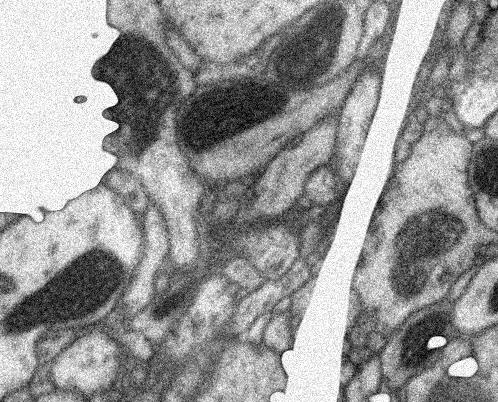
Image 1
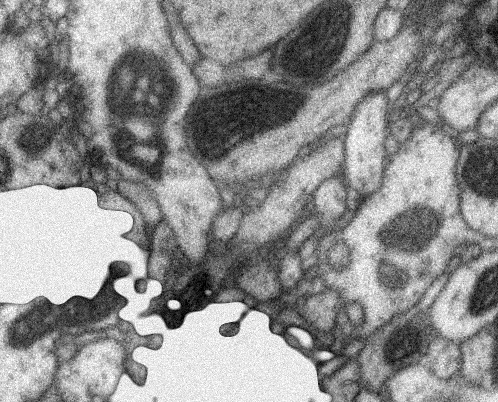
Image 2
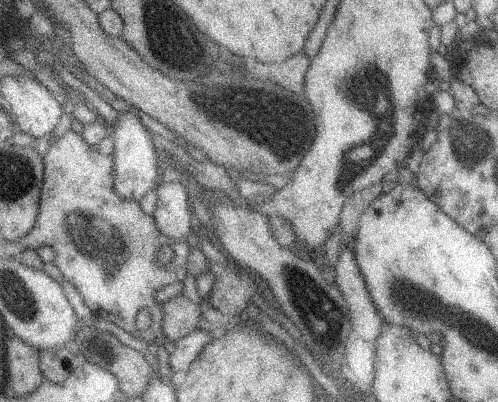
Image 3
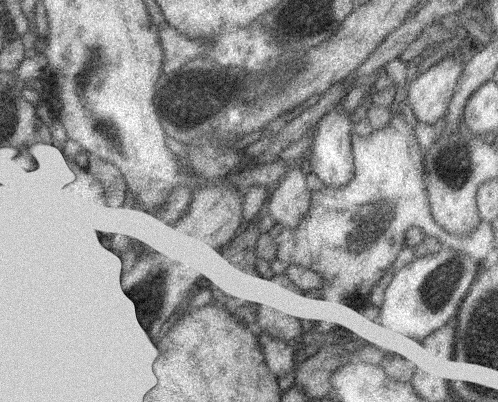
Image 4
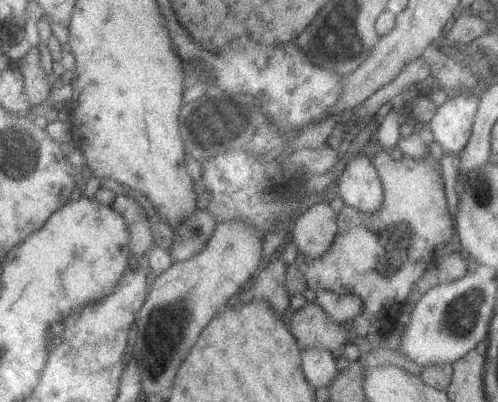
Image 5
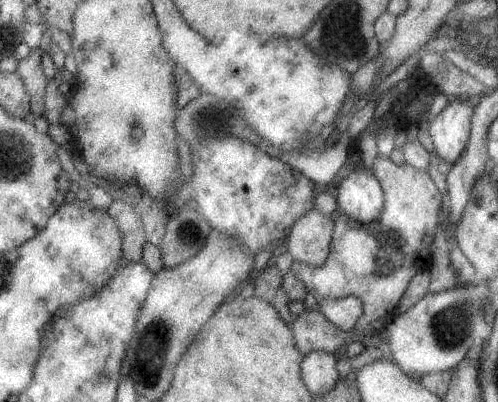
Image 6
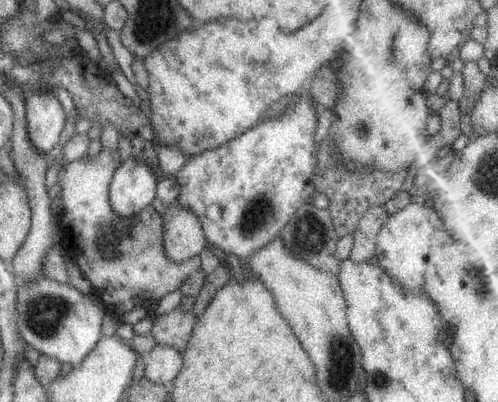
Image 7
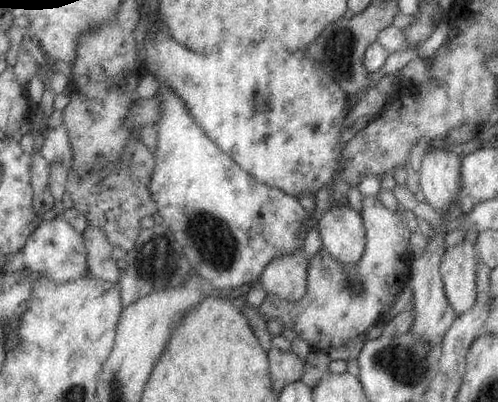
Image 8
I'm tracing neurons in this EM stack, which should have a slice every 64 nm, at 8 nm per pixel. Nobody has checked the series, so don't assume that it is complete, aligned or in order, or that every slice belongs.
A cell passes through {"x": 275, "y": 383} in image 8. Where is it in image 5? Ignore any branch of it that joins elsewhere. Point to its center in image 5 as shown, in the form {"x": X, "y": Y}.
{"x": 312, "y": 328}

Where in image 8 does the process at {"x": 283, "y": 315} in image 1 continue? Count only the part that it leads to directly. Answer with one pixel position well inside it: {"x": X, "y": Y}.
{"x": 297, "y": 400}

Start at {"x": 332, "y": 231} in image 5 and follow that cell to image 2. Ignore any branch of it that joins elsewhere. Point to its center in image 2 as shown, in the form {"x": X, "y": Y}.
{"x": 330, "y": 200}

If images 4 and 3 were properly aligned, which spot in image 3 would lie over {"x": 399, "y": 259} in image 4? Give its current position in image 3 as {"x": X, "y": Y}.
{"x": 66, "y": 278}

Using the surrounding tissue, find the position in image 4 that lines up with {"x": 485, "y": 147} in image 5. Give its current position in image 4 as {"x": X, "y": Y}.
{"x": 457, "y": 128}

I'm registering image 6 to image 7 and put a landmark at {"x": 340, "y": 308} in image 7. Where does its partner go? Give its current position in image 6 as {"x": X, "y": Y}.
{"x": 145, "y": 312}

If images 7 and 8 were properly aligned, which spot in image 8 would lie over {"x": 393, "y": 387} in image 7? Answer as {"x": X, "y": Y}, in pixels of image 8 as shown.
{"x": 66, "y": 400}

